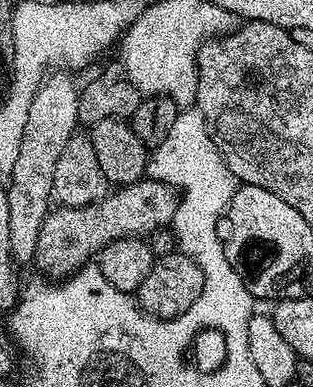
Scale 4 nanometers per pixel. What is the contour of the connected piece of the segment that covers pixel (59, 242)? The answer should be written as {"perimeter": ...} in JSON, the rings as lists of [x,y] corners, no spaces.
{"perimeter":[[[143,178],[138,183],[133,183],[130,187],[117,187],[112,193],[100,199],[98,203],[92,203],[86,207],[62,207],[58,206],[56,209],[50,210],[49,216],[43,221],[43,229],[39,229],[39,241],[35,245],[35,253],[33,254],[33,263],[42,271],[44,278],[49,281],[64,281],[73,274],[74,271],[80,271],[82,267],[86,266],[96,256],[97,252],[102,251],[103,248],[111,241],[116,239],[132,239],[134,237],[148,237],[153,231],[160,229],[160,227],[169,227],[175,217],[175,209],[177,208],[177,201],[179,195],[174,188],[167,186],[165,183],[160,183],[157,179]]]}

